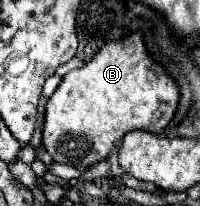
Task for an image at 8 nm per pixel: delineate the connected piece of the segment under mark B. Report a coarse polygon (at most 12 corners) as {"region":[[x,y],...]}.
{"region":[[134,31],[70,71],[44,147],[88,169],[160,133],[180,89]]}

